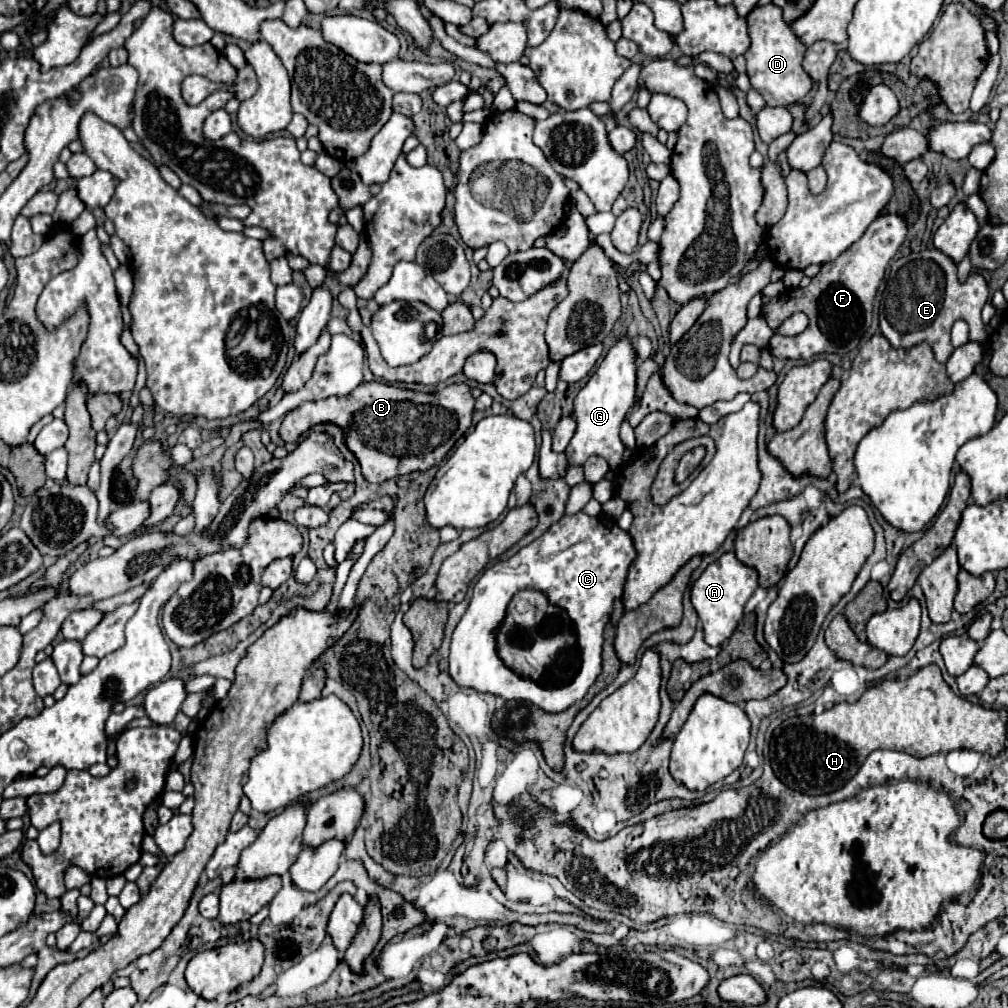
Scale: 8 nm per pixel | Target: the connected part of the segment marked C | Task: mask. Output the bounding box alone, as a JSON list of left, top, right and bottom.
[450,511,634,713]

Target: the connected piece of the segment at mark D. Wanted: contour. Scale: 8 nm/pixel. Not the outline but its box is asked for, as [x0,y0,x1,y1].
[744,3,814,107]

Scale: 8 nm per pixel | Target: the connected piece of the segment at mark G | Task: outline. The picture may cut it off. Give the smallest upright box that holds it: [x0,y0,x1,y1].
[566,337,636,469]

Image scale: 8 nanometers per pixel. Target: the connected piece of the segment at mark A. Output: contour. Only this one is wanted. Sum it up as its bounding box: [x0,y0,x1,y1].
[690,551,758,645]

